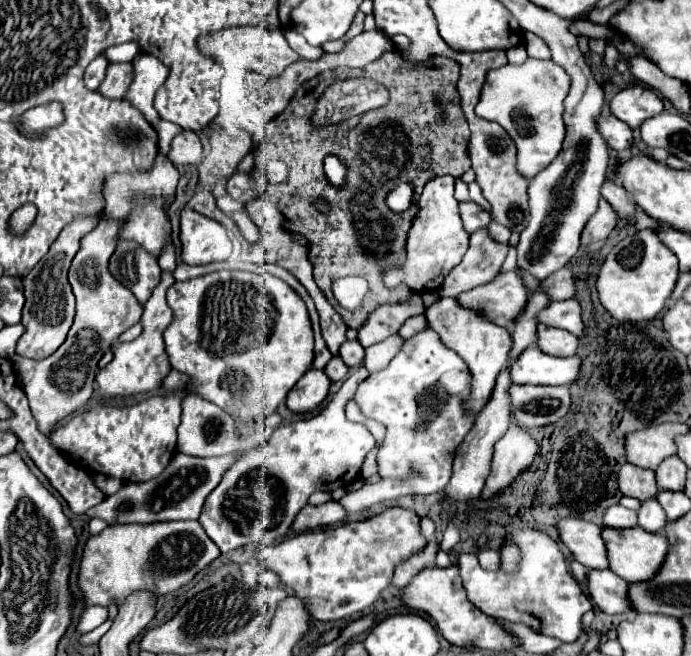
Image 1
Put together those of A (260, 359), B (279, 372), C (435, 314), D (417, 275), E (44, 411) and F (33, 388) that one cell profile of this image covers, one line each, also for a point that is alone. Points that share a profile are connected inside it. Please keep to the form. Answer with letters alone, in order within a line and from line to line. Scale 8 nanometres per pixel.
A B
C
D
E F

